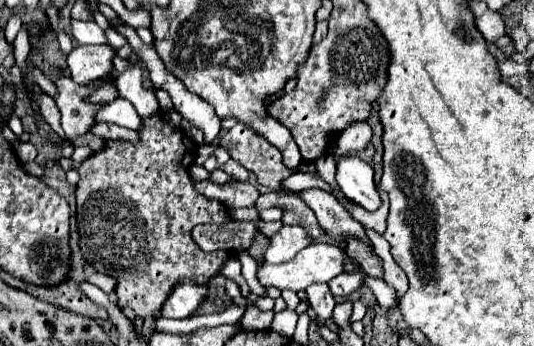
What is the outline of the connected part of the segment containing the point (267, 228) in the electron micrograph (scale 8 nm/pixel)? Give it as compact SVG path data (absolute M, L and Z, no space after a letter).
M257 219L254 222L258 226L259 231L267 237L272 236L275 232L277 232L277 230L281 229L281 226L283 226L280 220L273 222L265 222Z

